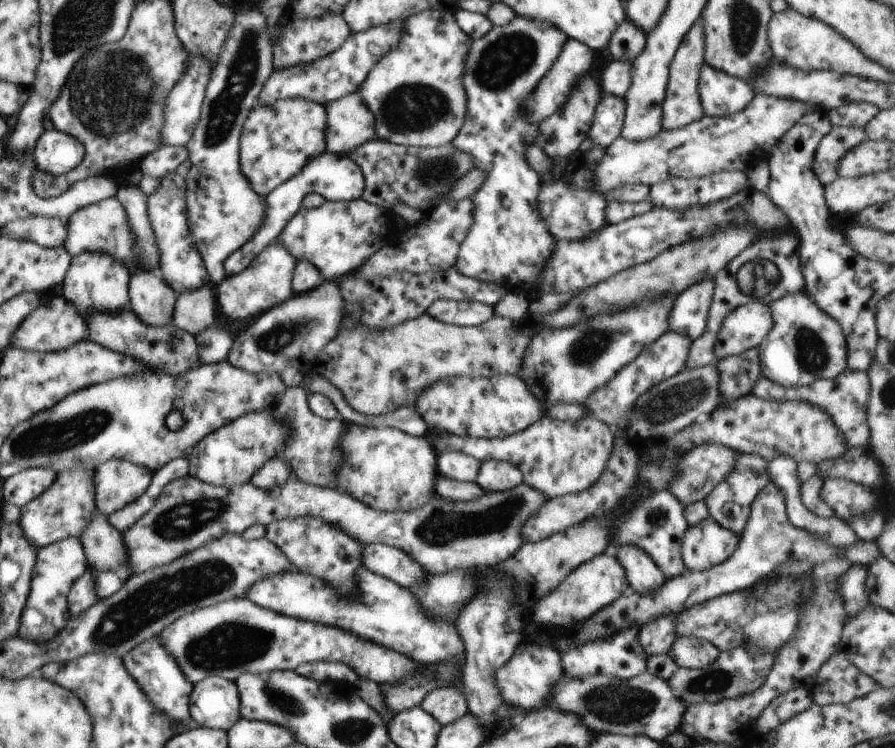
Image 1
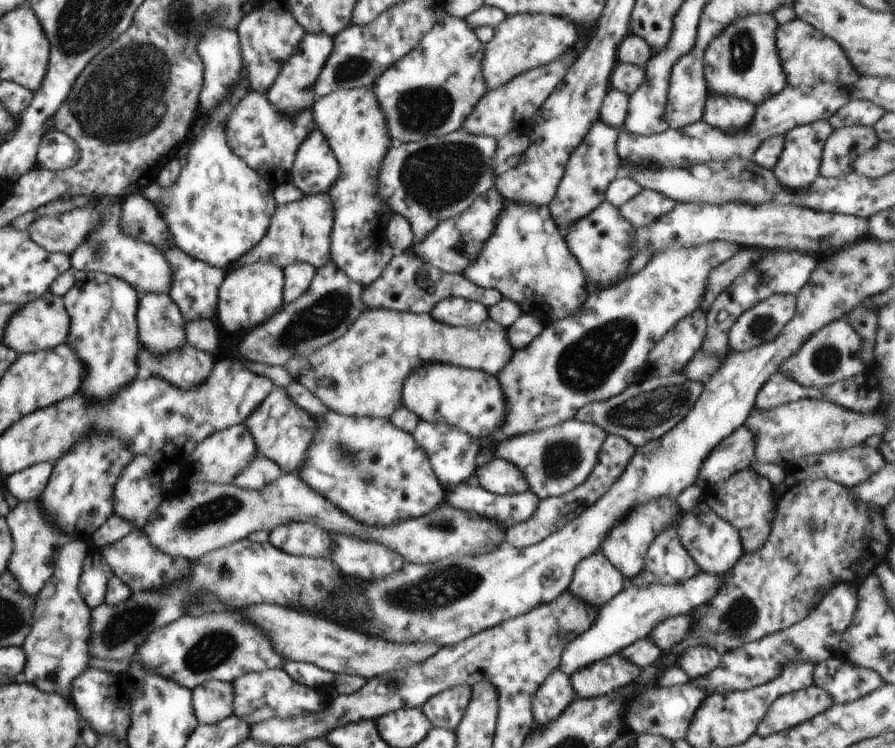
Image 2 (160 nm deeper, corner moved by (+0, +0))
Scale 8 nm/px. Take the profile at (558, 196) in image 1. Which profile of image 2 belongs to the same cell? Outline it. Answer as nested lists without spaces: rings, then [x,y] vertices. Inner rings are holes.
[[[606,200],[564,233],[568,248],[576,256],[588,282],[600,288],[610,288],[628,278],[629,263],[634,256],[634,236],[635,226],[620,214],[619,207]]]

